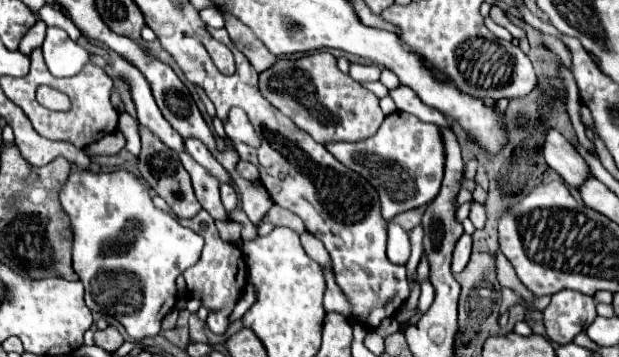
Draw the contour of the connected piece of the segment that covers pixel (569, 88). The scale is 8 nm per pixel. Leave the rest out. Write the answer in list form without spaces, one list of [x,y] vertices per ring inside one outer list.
[[[562,67],[558,77],[560,77],[562,87],[564,87],[564,93],[566,93],[566,109],[568,109],[568,115],[570,115],[570,119],[572,119],[572,125],[574,125],[574,129],[576,129],[576,137],[578,137],[580,145],[584,145],[585,149],[597,155],[596,147],[594,143],[586,137],[586,129],[584,129],[582,121],[580,121],[580,97],[578,97],[578,87],[576,87],[576,81],[574,81],[570,69]]]

